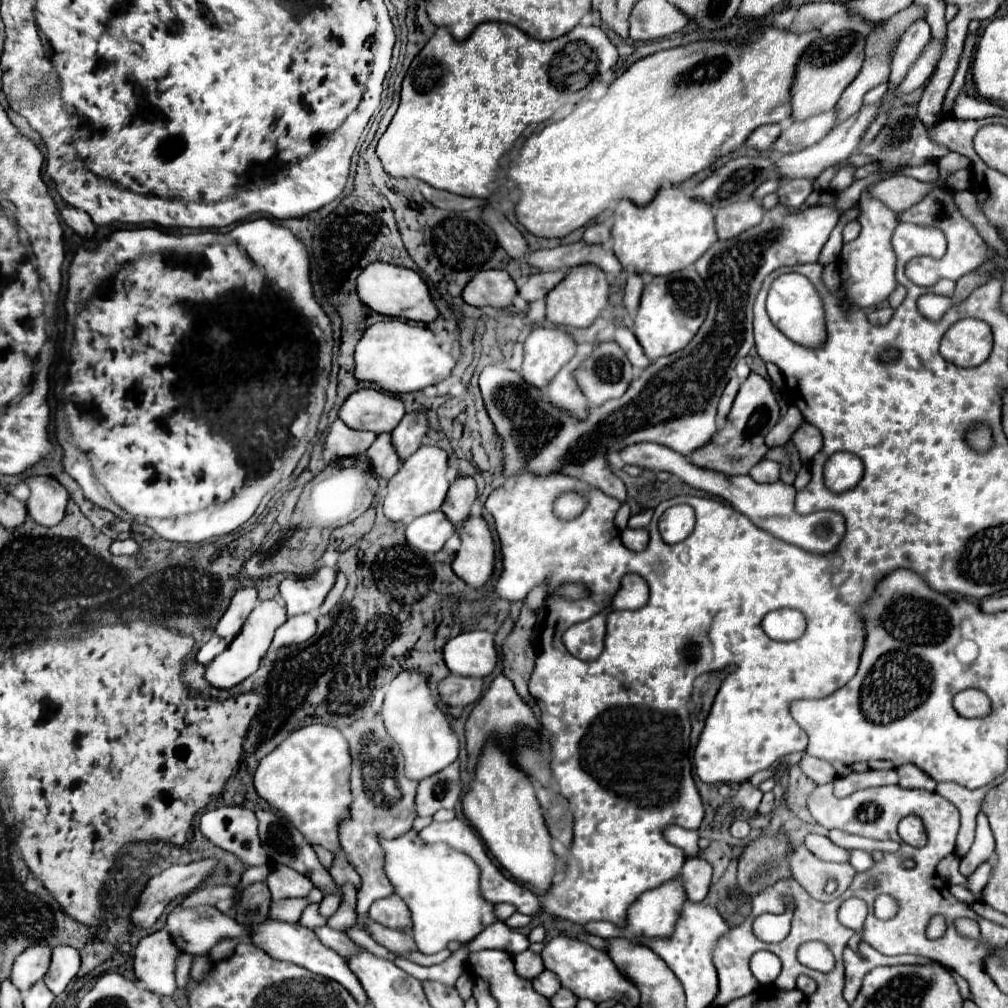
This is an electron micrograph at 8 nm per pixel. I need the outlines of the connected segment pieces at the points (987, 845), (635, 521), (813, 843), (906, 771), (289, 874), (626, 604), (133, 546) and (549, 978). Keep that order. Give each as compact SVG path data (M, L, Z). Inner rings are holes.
M979 813L975 841L973 841L968 853L960 860L959 871L961 875L969 877L981 863L989 861L989 857L993 855L993 849L995 849L995 841L993 841L993 833L989 829L989 821L983 813Z
M643 509L629 519L629 527L647 527L653 517L653 509Z
M809 833L805 837L805 847L823 861L848 862L847 859L849 859L847 849L833 845L827 837L817 835L817 833Z
M903 765L898 769L899 785L905 789L925 789L925 791L935 791L937 783L931 781L931 777L925 777L921 769L915 765Z
M275 865L275 869L267 877L267 887L271 891L273 901L286 898L304 898L314 888L307 877L303 877L295 869L289 869L287 865Z
M627 575L621 581L621 587L613 599L615 609L639 609L647 603L649 589L643 579L637 579L637 575Z
M133 539L113 541L113 543L111 543L111 553L113 553L113 555L129 555L129 557L133 557L133 555L139 553L139 549L141 549L139 543L133 541Z
M543 971L539 977L533 979L533 989L537 993L541 993L543 997L551 999L561 989L561 983L557 981L557 977L551 971Z

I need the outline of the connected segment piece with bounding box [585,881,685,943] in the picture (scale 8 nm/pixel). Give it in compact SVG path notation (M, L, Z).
M669 881L657 889L651 889L643 893L631 907L629 907L629 917L627 917L627 929L617 929L611 923L605 921L591 921L585 925L587 933L601 935L601 937L625 937L633 943L637 943L639 937L667 937L673 931L673 925L681 913L681 905L685 901L685 891L681 881Z

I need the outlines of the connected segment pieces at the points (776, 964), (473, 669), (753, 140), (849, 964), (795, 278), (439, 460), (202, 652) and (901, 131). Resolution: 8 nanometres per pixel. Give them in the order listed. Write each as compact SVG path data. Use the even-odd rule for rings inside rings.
M759 951L750 960L751 973L761 985L773 983L781 973L781 961L771 951Z
M467 631L449 639L443 647L443 661L453 675L487 677L497 661L493 633Z
M761 125L759 129L755 129L755 133L751 133L751 137L747 137L745 145L757 151L767 151L779 137L779 133L781 133L779 125Z
M859 943L857 951L845 949L843 953L843 963L845 963L845 1001L851 1003L855 995L859 993L859 985L865 973L869 973L873 967L879 965L911 965L911 963L935 963L923 957L915 955L899 955L899 957L887 957L869 947L867 943Z
M787 273L773 281L767 297L767 313L773 321L773 325L783 331L791 341L799 345L817 348L825 343L825 319L823 319L823 305L815 291L815 287L809 283L807 277L799 273Z
M419 447L411 457L403 461L399 471L389 479L387 485L387 497L383 501L383 513L391 521L411 521L415 517L421 517L425 513L437 511L441 503L445 501L449 489L447 481L447 453L439 447ZM433 475L433 477L429 477ZM431 485L431 490L429 490Z
M213 635L213 637L199 649L199 653L197 653L197 661L203 663L203 665L207 665L207 663L213 661L221 651L225 651L227 645L229 645L229 643L227 643L223 637Z
M913 105L897 107L889 115L887 125L879 131L879 135L875 137L875 141L871 145L865 145L861 151L867 153L867 155L871 155L877 163L881 163L883 171L895 171L895 169L901 169L905 165L923 165L927 161L937 161L939 157L943 157L945 153L949 153L947 147L935 145L927 137L925 125L917 119L917 111L915 111Z

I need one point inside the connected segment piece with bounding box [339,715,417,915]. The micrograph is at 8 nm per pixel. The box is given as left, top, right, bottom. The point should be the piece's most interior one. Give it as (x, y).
(382, 808)

